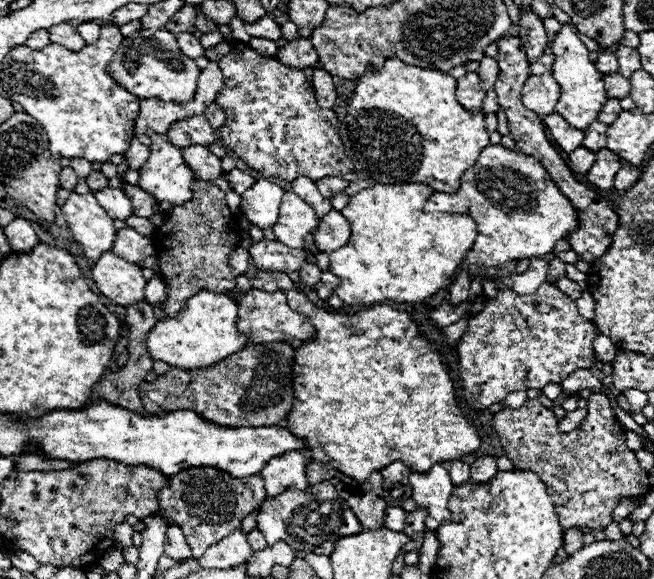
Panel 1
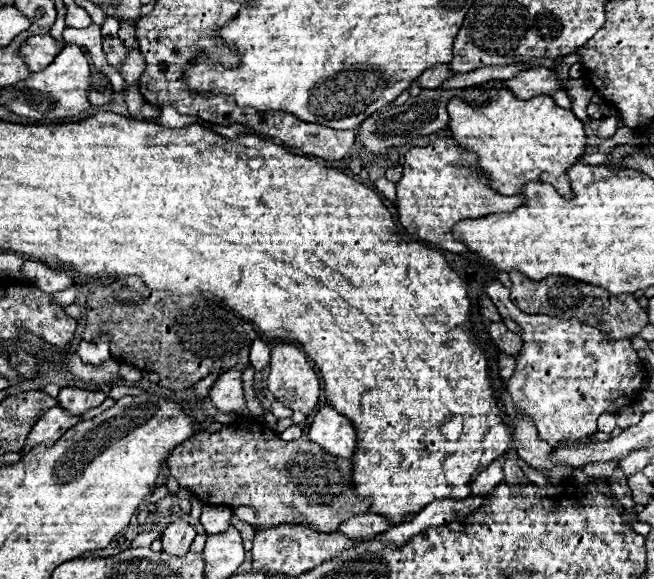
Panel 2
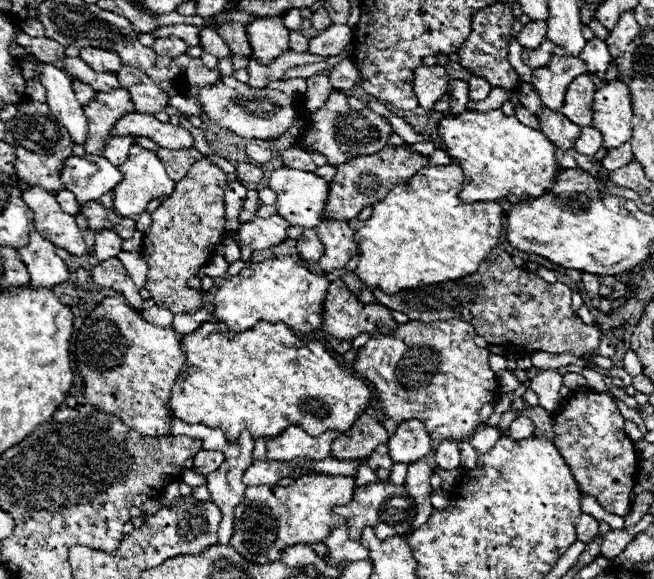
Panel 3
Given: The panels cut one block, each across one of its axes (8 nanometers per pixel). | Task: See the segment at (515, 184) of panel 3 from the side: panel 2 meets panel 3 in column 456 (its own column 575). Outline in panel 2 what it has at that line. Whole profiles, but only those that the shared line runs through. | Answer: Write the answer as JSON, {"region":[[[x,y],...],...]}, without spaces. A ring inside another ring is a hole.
{"region":[[[500,88],[498,98],[484,104],[480,110],[466,104],[462,98],[452,98],[448,102],[448,114],[450,114],[450,130],[452,140],[466,148],[480,154],[478,164],[480,168],[490,176],[492,188],[500,194],[520,194],[520,188],[528,182],[548,182],[552,184],[564,198],[572,196],[570,184],[568,184],[568,168],[574,166],[582,156],[586,148],[586,132],[584,124],[572,114],[572,110],[560,108],[550,96],[540,94],[530,100],[518,100],[512,96],[510,90]]]}

